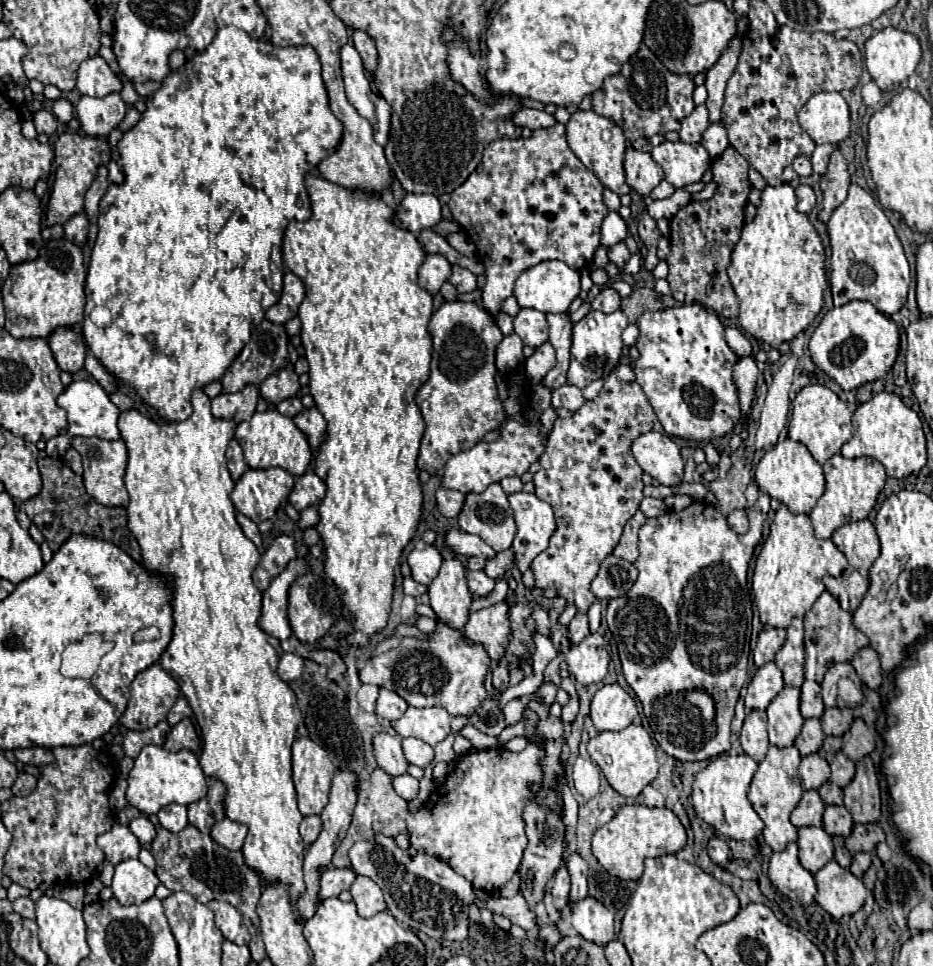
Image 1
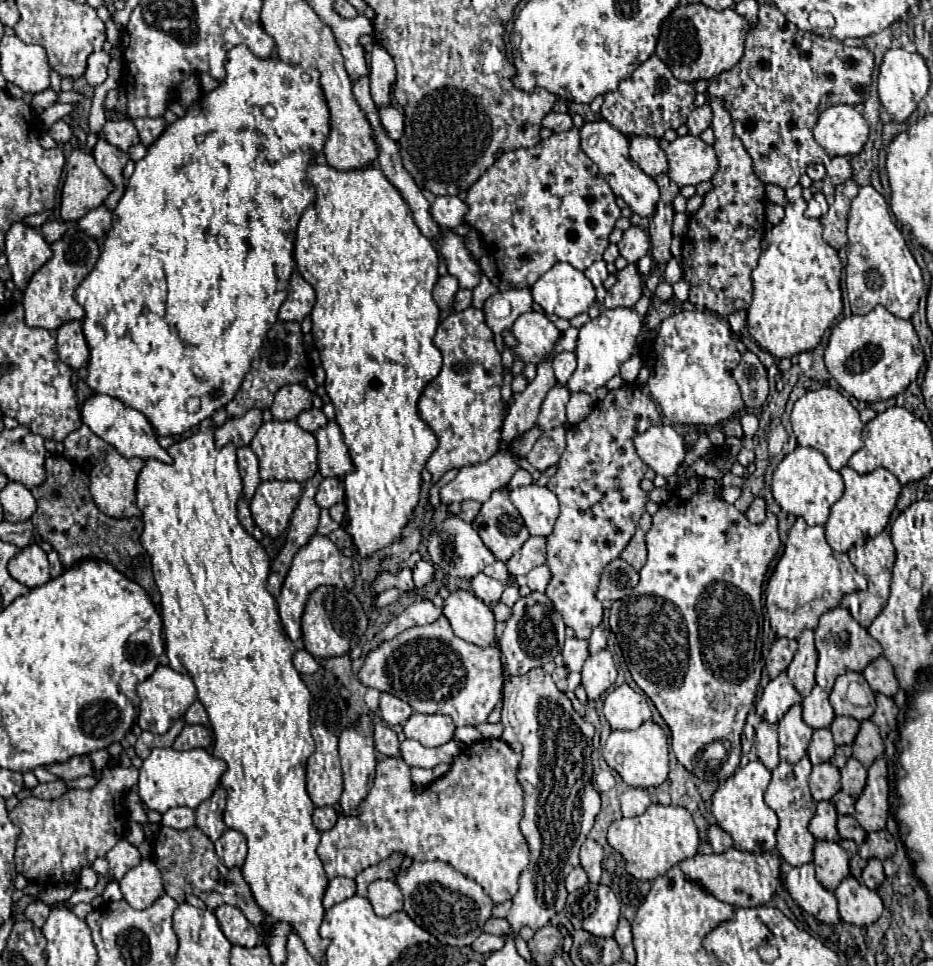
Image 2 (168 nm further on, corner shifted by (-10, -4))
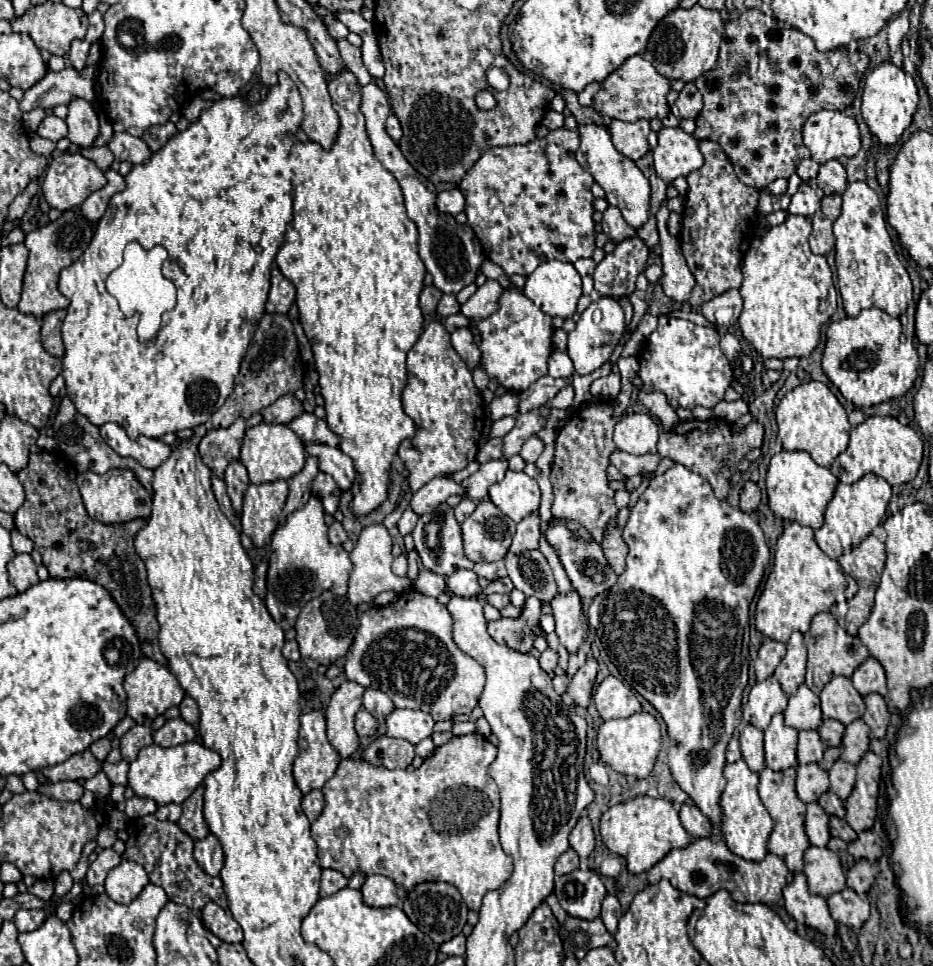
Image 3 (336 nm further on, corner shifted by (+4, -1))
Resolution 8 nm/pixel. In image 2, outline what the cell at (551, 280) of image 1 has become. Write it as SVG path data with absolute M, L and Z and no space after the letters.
M566 262L554 264L530 290L534 302L540 304L546 314L554 314L564 320L588 312L596 302L592 282Z

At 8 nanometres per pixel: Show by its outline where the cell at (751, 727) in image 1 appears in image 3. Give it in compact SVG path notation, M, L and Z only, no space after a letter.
M746 725L740 731L740 749L742 749L742 757L744 757L746 765L754 773L760 773L764 769L764 735L762 735L762 729Z

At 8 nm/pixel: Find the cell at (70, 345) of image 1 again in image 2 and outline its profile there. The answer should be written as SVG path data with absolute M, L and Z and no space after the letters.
M78 320L66 322L58 328L58 356L72 370L80 370L88 366L90 350L86 346L86 338L82 334L82 324Z

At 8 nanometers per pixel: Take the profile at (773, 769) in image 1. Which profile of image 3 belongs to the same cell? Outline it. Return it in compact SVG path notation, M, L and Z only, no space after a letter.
M790 767L786 771L772 771L772 769L764 769L760 773L760 785L758 785L758 793L760 799L764 803L764 807L768 809L772 821L774 821L774 831L768 839L768 853L774 853L776 857L780 857L790 871L800 873L802 871L802 855L804 851L810 847L810 841L806 837L804 831L804 813L806 813L806 805L798 799L796 789L794 789L794 781L796 781L796 768Z

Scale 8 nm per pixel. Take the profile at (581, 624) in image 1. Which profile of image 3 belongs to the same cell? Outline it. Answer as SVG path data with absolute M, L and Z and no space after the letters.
M546 649L542 655L540 655L540 667L546 671L546 673L552 673L556 663L558 663L558 655L552 651L552 649Z

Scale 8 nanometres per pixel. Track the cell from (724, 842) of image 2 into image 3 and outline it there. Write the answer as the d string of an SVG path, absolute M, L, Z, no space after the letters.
M682 803L680 807L680 821L684 825L684 829L692 835L692 837L708 837L710 835L710 821L700 813L700 809L696 805L688 805Z

